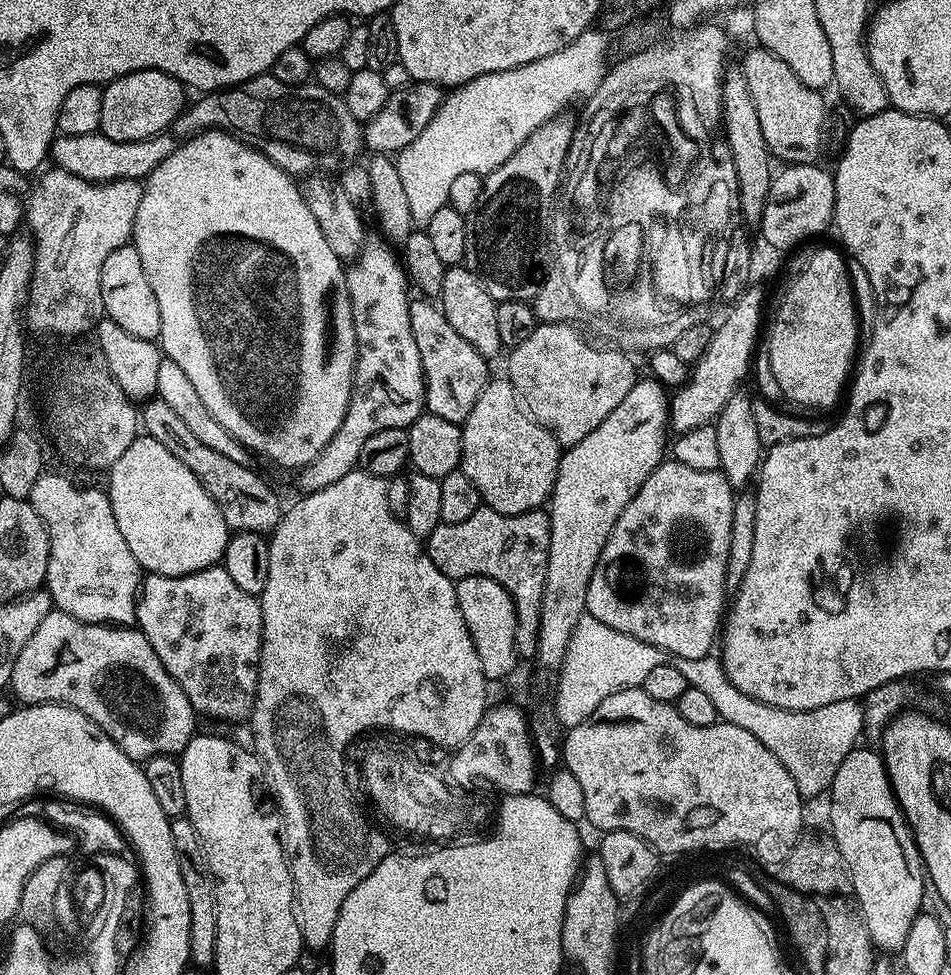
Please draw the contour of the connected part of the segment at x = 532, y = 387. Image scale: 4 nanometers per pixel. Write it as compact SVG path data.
M537 323L534 334L522 342L522 346L511 349L508 355L507 379L516 388L516 395L520 397L523 407L532 419L538 421L565 448L573 448L586 434L598 430L606 417L614 411L614 406L630 394L630 390L637 382L638 373L631 364L629 357L619 350L607 352L604 348L595 348L587 344L571 323Z

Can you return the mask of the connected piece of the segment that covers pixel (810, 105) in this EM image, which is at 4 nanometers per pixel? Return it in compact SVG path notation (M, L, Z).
M753 46L745 54L742 71L746 86L750 86L750 98L754 98L754 110L758 110L758 126L762 126L762 138L766 138L769 153L784 160L780 162L785 165L817 163L824 148L824 123L828 120L820 97L823 95L802 83L782 58L759 46Z

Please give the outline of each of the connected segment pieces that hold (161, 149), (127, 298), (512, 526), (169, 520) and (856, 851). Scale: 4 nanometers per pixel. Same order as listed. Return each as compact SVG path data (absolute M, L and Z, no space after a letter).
M99 132L81 136L57 135L52 141L50 160L55 167L92 184L109 184L111 180L143 181L167 158L170 151L168 138L161 134L138 142L114 142Z
M131 243L123 244L114 254L106 257L102 266L102 302L107 319L118 322L126 334L134 334L134 338L159 341L162 330L162 314L158 314L158 298L154 298L154 290L150 290L150 278L146 278L146 270L142 270L142 258Z
M482 506L463 522L441 524L426 538L430 562L454 582L467 576L494 578L512 595L516 611L517 657L535 657L539 622L542 618L542 590L546 586L546 562L550 554L549 513L544 510L507 516Z
M147 434L137 435L136 440L130 442L126 454L122 454L122 458L118 458L118 462L114 462L114 466L107 469L106 476L108 476L106 491L110 506L114 510L114 522L118 522L118 530L122 530L122 538L126 538L126 546L130 546L130 554L134 554L134 558L137 559L145 573L158 576L185 576L203 568L219 565L223 561L224 551L228 545L230 535L230 529L224 521L223 514L218 510L214 498L210 498L208 491L202 486L202 482L198 482L198 478L194 478L192 471L182 462L178 462L178 458L174 458L174 454L170 454L170 450L166 450L166 446L162 442L158 442L153 436Z
M857 746L850 754L846 754L846 758L842 762L842 766L838 766L838 770L833 776L833 782L830 789L830 797L832 796L832 828L830 834L836 840L838 850L842 850L844 861L848 867L848 872L852 876L852 892L857 904L860 905L860 912L864 916L866 922L866 930L870 934L873 945L877 949L885 948L888 952L899 953L906 942L906 934L910 934L910 926L914 922L914 918L919 916L922 911L920 903L924 900L924 884L926 888L926 873L924 871L924 861L920 859L920 851L916 845L916 839L912 836L912 830L908 826L908 819L904 817L903 810L900 809L900 803L896 801L896 795L892 792L892 783L888 781L888 771L884 765L884 757L879 751L871 752L868 748Z

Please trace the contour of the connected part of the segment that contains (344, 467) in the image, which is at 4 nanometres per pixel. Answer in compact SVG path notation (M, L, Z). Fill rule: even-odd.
M376 244L365 247L364 251L349 263L346 268L348 277L348 293L352 303L352 317L356 331L356 373L352 379L352 397L346 410L346 418L342 418L342 426L338 426L338 434L324 447L324 452L314 458L307 466L299 469L300 492L307 494L322 490L322 486L330 486L330 482L338 482L342 474L353 471L360 463L362 445L370 434L378 434L378 430L391 428L407 428L426 411L424 402L424 371L422 358L418 354L418 342L414 342L412 329L413 305L408 305L408 288L410 279L402 263L388 248Z

